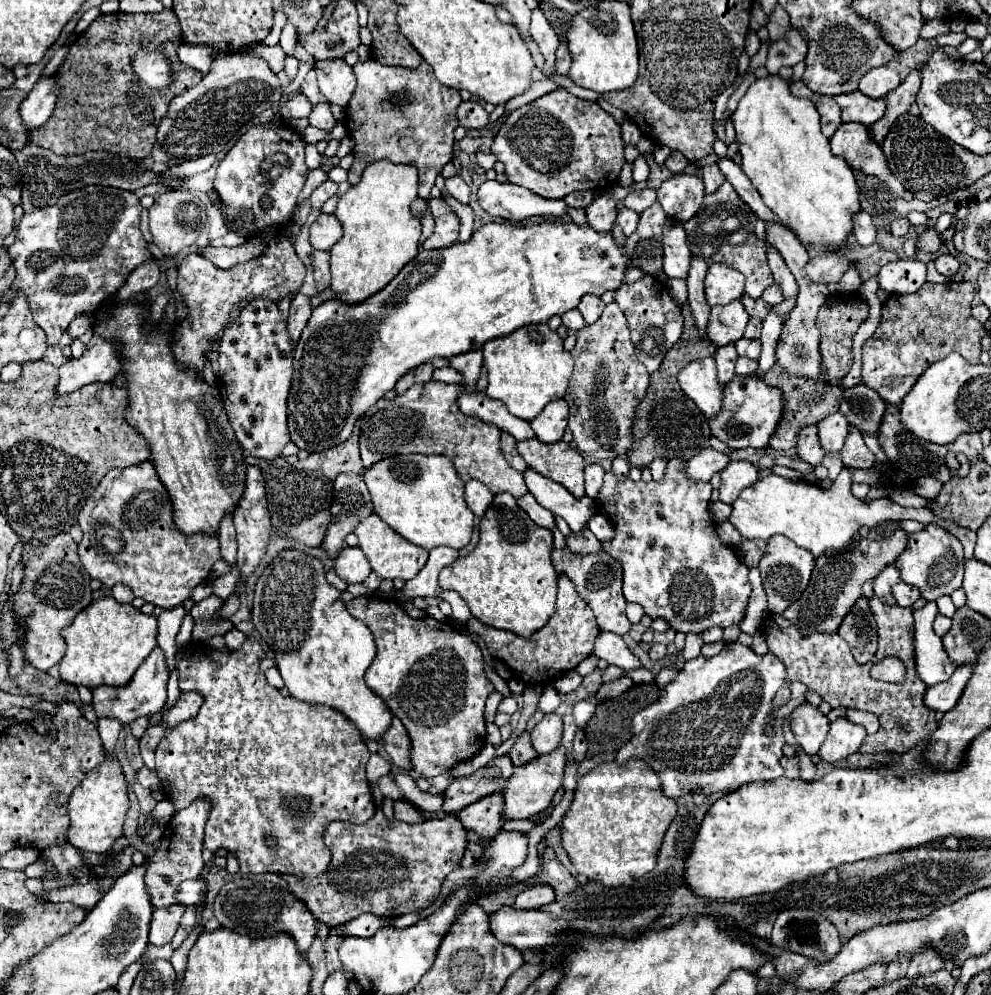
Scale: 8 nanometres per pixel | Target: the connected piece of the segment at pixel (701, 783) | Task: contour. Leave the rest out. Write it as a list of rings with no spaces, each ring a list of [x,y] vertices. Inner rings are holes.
[[[740,642],[726,644],[714,658],[696,656],[684,662],[674,680],[662,688],[662,696],[640,710],[634,716],[636,748],[622,748],[616,756],[618,764],[624,764],[630,756],[648,762],[662,780],[662,790],[668,798],[678,798],[688,790],[696,792],[732,792],[742,784],[756,780],[774,780],[784,774],[780,766],[782,758],[782,718],[790,716],[798,704],[786,704],[774,712],[774,738],[760,738],[760,728],[772,718],[772,700],[780,686],[786,684],[786,668],[774,656],[756,656],[748,646]]]

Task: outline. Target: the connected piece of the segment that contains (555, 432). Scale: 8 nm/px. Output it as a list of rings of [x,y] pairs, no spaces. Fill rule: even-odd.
[[[554,400],[550,402],[532,422],[532,430],[536,434],[538,440],[554,444],[558,440],[562,440],[562,434],[566,430],[568,424],[568,404],[564,404],[564,400]]]

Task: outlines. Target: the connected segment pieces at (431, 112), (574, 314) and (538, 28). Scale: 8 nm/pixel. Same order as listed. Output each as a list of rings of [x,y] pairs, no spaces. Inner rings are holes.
[[[368,60],[364,64],[358,62],[354,74],[358,84],[346,108],[348,134],[356,142],[348,182],[358,184],[364,168],[376,160],[412,164],[418,168],[418,196],[428,200],[436,176],[454,156],[454,128],[458,126],[456,108],[462,102],[458,90],[440,84],[428,62],[410,70]]]
[[[574,308],[574,310],[568,310],[562,314],[562,324],[570,330],[570,332],[578,332],[580,328],[584,328],[584,318],[580,316],[580,312]]]
[[[536,8],[532,12],[532,22],[530,22],[530,34],[532,38],[538,42],[540,50],[542,50],[542,56],[546,60],[544,64],[544,76],[552,76],[554,74],[554,52],[558,48],[558,36],[554,34],[554,30],[550,28],[550,24],[546,22],[544,14],[540,12],[540,8]]]

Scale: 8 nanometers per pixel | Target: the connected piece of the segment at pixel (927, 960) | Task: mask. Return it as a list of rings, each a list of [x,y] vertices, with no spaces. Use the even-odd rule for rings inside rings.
[[[924,948],[924,952],[912,956],[906,976],[916,978],[916,976],[924,976],[924,974],[934,974],[934,972],[938,972],[942,968],[944,968],[942,956],[934,948]]]

